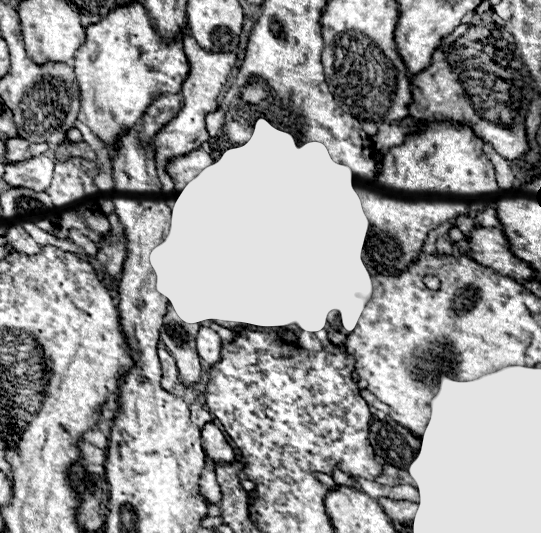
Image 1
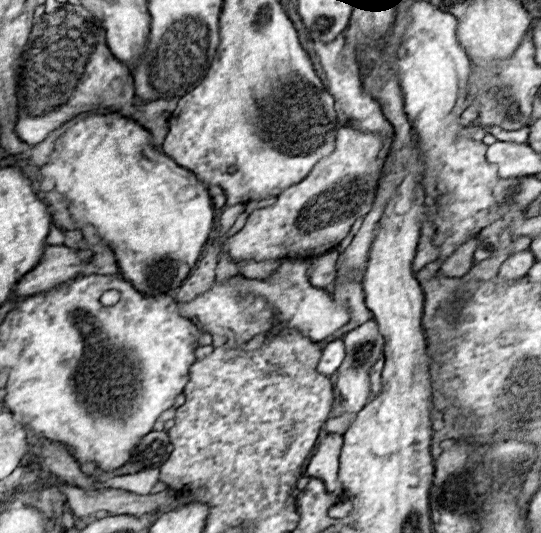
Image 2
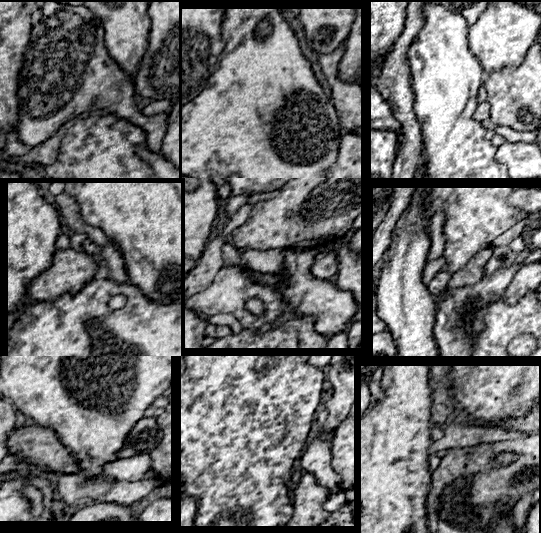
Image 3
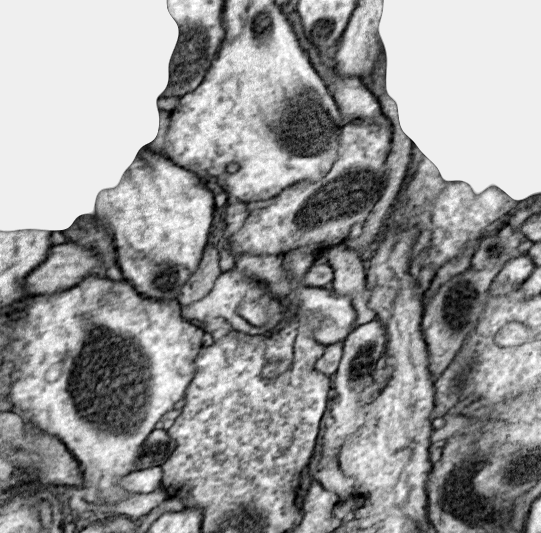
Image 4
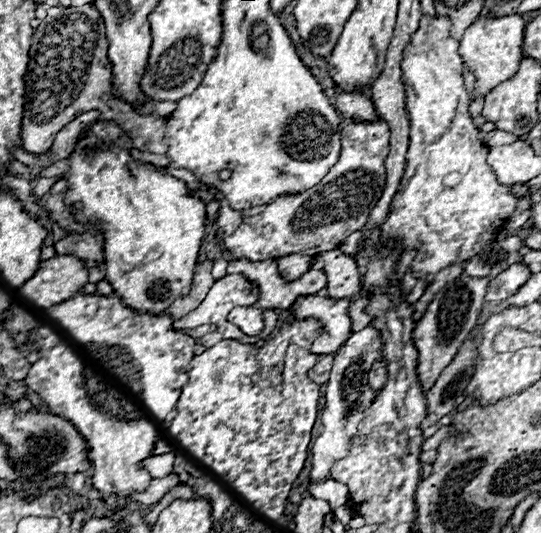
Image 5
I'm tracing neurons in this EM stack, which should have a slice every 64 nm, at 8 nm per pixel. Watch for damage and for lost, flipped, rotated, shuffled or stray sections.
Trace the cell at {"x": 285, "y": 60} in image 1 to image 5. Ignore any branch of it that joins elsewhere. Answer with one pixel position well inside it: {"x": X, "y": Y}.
{"x": 257, "y": 110}

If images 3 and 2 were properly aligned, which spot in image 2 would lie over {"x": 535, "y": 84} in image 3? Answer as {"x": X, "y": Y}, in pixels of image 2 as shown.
{"x": 526, "y": 83}

